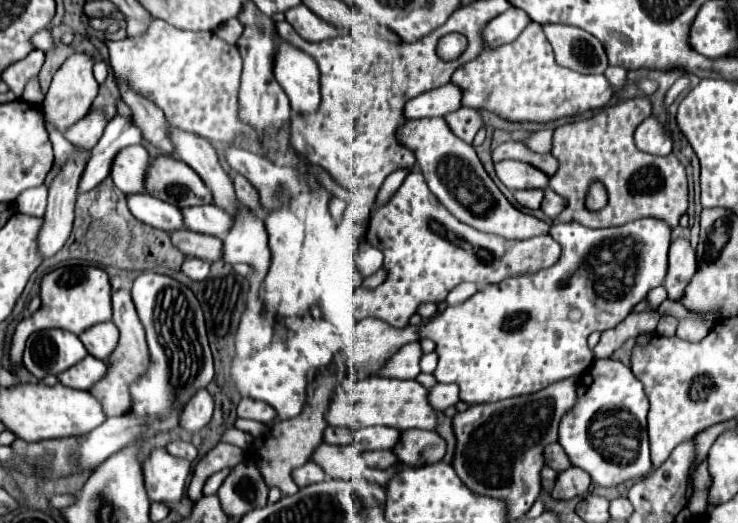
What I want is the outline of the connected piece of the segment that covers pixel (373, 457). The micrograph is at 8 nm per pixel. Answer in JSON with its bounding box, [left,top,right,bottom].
[362,451,398,469]

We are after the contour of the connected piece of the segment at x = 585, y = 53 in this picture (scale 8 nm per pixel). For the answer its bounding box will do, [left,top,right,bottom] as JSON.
[544,25,608,73]

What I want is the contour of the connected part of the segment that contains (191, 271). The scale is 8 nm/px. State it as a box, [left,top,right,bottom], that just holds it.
[180,257,210,281]

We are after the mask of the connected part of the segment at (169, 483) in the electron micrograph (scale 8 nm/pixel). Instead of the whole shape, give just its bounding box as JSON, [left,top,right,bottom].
[142,447,190,503]

